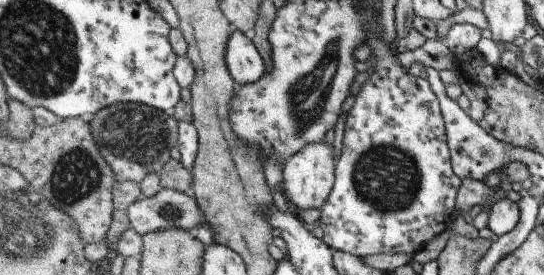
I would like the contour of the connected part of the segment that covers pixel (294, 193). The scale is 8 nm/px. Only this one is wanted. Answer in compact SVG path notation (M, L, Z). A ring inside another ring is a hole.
M317 143L306 146L295 157L291 157L285 162L282 182L283 194L303 211L321 210L322 206L329 200L336 184L336 162L335 150L333 150L332 145Z

